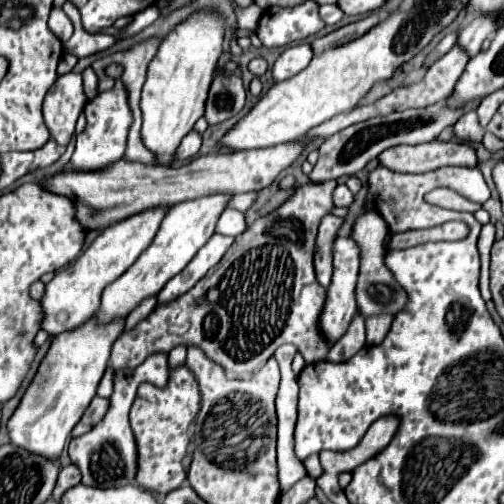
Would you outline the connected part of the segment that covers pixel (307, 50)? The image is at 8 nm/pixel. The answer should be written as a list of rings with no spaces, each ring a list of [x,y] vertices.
[[[301,43],[301,45],[285,49],[273,65],[275,81],[285,81],[285,79],[297,75],[299,71],[303,71],[309,65],[311,59],[313,59],[313,49],[309,43]]]

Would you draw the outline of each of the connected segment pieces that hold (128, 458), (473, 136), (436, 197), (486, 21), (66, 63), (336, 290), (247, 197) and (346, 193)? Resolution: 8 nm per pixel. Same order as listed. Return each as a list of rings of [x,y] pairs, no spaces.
[[[153,353],[143,361],[143,365],[135,369],[123,369],[113,373],[113,395],[109,397],[109,409],[89,433],[71,439],[69,443],[69,457],[73,465],[79,467],[83,479],[83,485],[91,487],[121,487],[127,483],[135,483],[135,471],[137,471],[137,445],[133,431],[129,427],[129,409],[133,405],[133,399],[137,395],[137,387],[145,381],[153,385],[165,385],[169,377],[169,363],[167,353]]]
[[[475,111],[463,115],[463,117],[455,123],[453,129],[455,129],[455,135],[457,135],[461,141],[471,141],[471,143],[475,143],[475,141],[481,141],[481,137],[483,137],[483,129],[481,129],[481,125],[479,125],[479,121],[477,121],[477,113],[475,113]]]
[[[433,189],[425,195],[425,201],[429,205],[437,205],[437,207],[443,207],[443,209],[471,213],[471,201],[453,193],[451,189]]]
[[[475,17],[471,23],[467,23],[465,27],[459,29],[459,45],[463,45],[469,53],[469,57],[475,57],[481,51],[481,43],[495,35],[499,27],[495,25],[495,21],[491,21],[491,17]]]
[[[65,53],[63,57],[61,57],[61,61],[59,61],[59,75],[65,75],[65,73],[69,73],[69,71],[73,71],[73,67],[77,65],[77,61],[79,61],[79,57],[75,57],[75,55],[71,55],[71,53]]]
[[[335,237],[333,277],[331,277],[331,285],[327,287],[327,301],[323,305],[323,315],[319,317],[319,327],[323,329],[323,337],[327,337],[327,341],[331,341],[331,345],[335,345],[343,337],[353,315],[357,313],[357,305],[355,305],[357,275],[359,275],[359,247],[357,247],[357,243],[349,237]]]
[[[241,193],[241,195],[233,195],[229,207],[231,207],[231,209],[239,209],[239,211],[247,211],[247,209],[253,205],[255,197],[257,197],[257,193]]]
[[[339,183],[333,193],[333,205],[335,207],[349,207],[353,201],[353,193],[347,189],[345,183]]]

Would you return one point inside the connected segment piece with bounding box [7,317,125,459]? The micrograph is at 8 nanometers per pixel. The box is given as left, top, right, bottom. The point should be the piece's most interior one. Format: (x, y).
(67, 378)

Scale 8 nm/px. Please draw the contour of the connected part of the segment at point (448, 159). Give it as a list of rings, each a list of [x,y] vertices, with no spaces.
[[[431,141],[421,145],[399,145],[379,155],[379,163],[397,173],[427,173],[445,165],[475,167],[475,149],[467,143]]]

